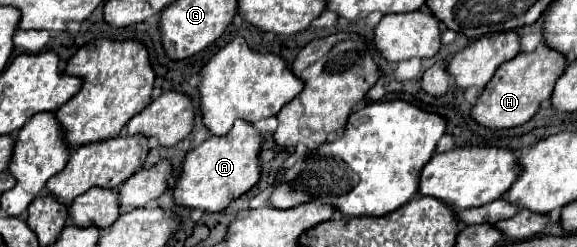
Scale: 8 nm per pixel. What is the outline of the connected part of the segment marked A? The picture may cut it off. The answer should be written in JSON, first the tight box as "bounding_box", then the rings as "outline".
{"bounding_box":[175,120,261,212],"outline":[[[237,120],[225,136],[211,136],[193,148],[185,162],[183,172],[175,184],[175,202],[189,208],[217,212],[227,208],[235,198],[249,192],[261,178],[261,132],[247,120]]]}

